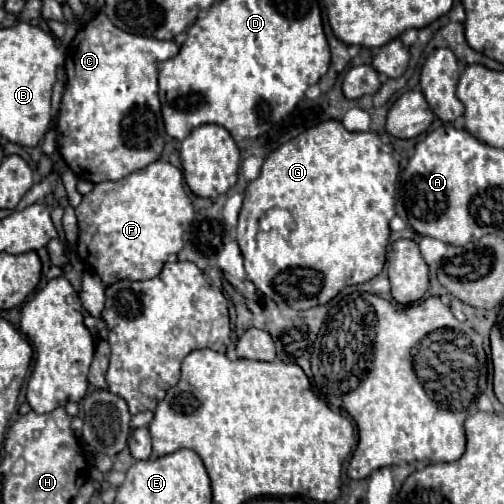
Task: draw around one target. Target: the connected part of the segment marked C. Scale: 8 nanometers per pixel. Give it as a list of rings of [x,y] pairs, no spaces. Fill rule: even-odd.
[[[99,11],[91,21],[87,21],[67,49],[65,73],[67,87],[61,97],[61,109],[57,119],[57,151],[69,169],[83,181],[117,181],[133,171],[147,167],[157,161],[165,147],[165,125],[161,117],[159,87],[157,87],[157,65],[179,53],[175,41],[157,41],[151,37],[131,35],[115,27],[109,17]]]

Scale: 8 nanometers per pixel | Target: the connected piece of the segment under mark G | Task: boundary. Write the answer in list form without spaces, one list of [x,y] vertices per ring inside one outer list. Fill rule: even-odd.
[[[323,121],[275,149],[265,159],[259,177],[247,185],[239,213],[237,241],[245,257],[247,279],[265,297],[281,297],[295,311],[303,311],[331,301],[343,285],[359,285],[379,275],[389,245],[389,221],[395,215],[393,197],[399,175],[395,156],[399,155],[377,133],[347,131],[341,121]]]

